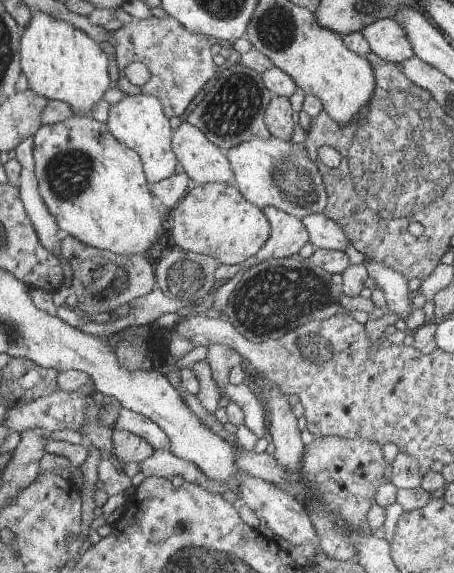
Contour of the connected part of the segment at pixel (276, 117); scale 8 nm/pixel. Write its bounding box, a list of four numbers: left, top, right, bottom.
[266,96,296,140]

